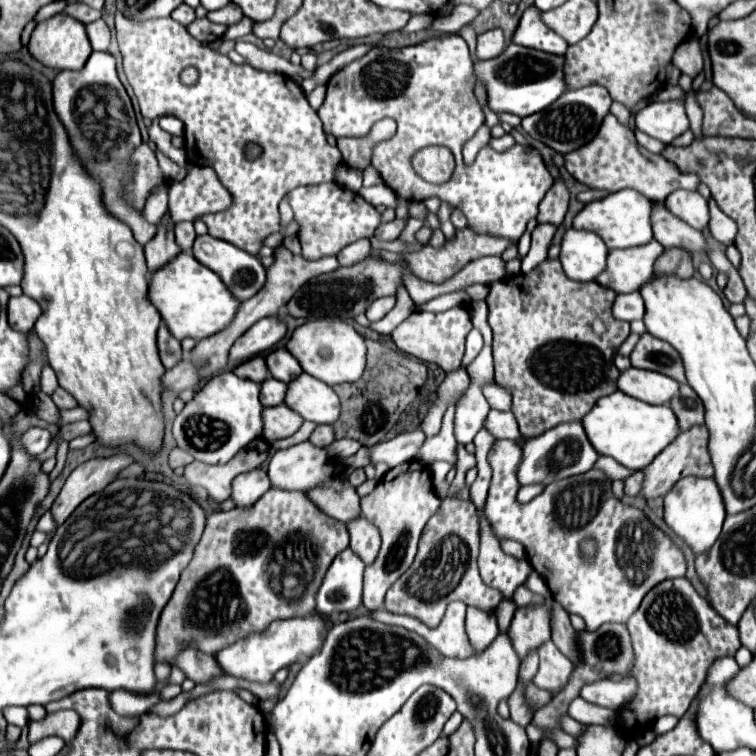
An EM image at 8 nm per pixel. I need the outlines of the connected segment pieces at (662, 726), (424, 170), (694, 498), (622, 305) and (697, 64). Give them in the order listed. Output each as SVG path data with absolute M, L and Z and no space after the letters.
M664 716L664 718L656 720L656 724L654 724L654 732L658 732L658 734L666 734L666 732L670 732L670 730L676 726L676 722L678 722L678 718L674 718L674 716Z
M430 146L414 156L416 172L434 184L446 182L454 170L454 156L440 146Z
M686 476L684 480L678 480L668 496L664 496L664 520L668 526L692 548L692 552L698 556L706 552L716 538L720 536L722 522L724 522L726 510L722 502L722 494L714 482L714 478L698 478L698 476Z
M640 292L618 294L612 312L614 312L614 316L616 316L618 320L626 320L626 322L642 320L642 318L644 318L644 302L642 302Z
M688 36L688 40L680 44L680 48L676 48L672 64L676 64L678 70L688 74L690 78L696 78L702 72L702 52L696 36Z

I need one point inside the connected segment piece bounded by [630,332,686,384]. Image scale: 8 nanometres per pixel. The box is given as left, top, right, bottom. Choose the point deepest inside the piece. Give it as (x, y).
(650, 353)

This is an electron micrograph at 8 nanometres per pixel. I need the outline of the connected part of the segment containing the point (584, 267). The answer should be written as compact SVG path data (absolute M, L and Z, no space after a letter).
M566 230L560 242L560 264L572 280L594 280L606 268L608 248L602 238L592 232Z

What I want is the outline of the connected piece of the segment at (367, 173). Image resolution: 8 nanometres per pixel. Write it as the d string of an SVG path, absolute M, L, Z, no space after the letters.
M369 166L365 170L363 170L364 187L370 187L381 183L383 183L382 177L372 166Z

